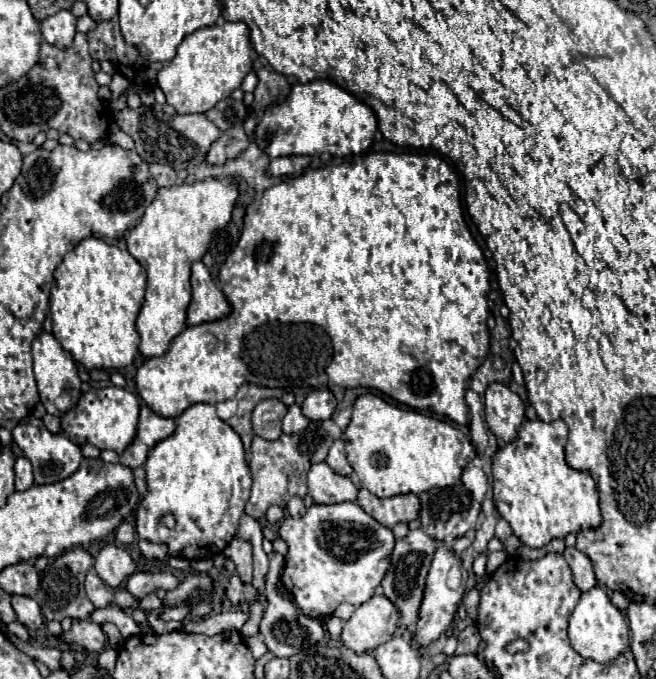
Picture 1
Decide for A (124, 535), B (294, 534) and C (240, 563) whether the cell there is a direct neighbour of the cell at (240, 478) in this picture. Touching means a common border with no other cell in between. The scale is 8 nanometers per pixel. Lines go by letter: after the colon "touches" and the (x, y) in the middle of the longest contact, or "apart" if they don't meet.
A: touches (134, 528)
B: apart
C: touches (229, 543)

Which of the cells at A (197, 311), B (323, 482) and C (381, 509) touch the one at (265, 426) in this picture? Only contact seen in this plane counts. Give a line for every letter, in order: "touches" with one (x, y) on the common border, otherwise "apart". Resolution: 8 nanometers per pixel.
A: apart
B: apart
C: apart

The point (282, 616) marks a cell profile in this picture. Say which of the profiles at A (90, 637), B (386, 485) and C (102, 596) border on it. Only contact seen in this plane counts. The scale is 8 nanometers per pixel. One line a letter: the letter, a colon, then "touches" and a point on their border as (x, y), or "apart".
A: apart
B: apart
C: apart

